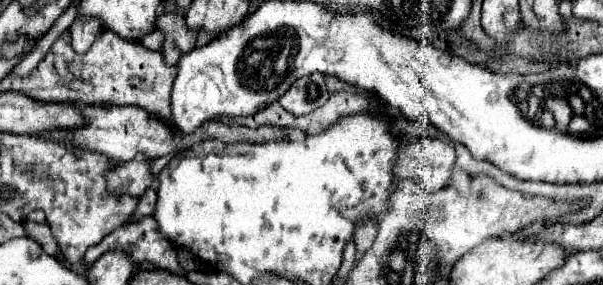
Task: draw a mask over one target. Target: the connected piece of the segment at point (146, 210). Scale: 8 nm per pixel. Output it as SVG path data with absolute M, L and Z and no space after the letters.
M149 188L141 198L139 198L139 206L135 210L135 214L131 216L131 220L139 220L143 216L151 216L155 212L155 204L157 204L157 192L155 188Z

